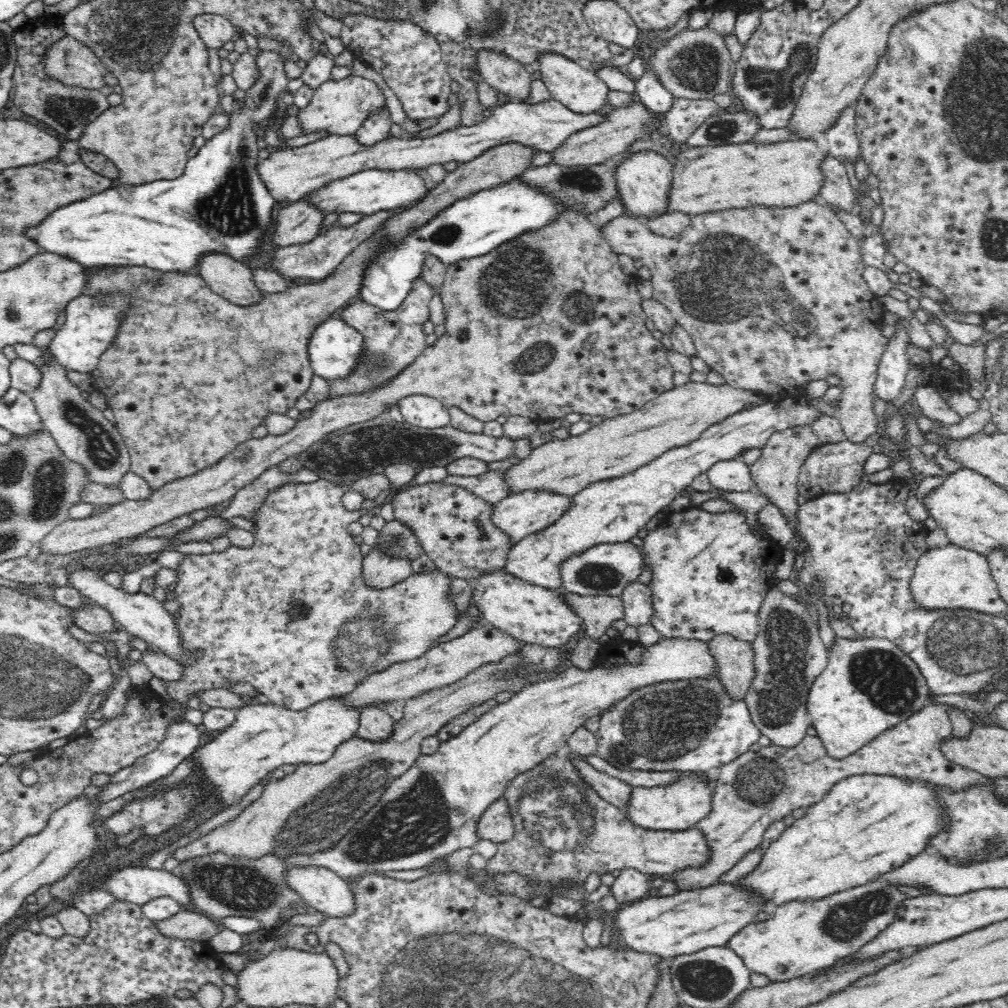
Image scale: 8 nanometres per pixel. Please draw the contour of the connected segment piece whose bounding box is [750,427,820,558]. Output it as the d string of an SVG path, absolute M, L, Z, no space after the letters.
M792 427L772 436L766 446L763 446L762 455L750 466L754 491L764 493L770 499L770 503L782 511L782 515L788 519L788 525L794 533L795 542L802 545L802 550L799 553L803 554L805 558L809 553L809 544L797 532L797 524L799 523L797 512L800 506L798 505L797 482L804 460L819 445L820 441L813 433L812 427Z

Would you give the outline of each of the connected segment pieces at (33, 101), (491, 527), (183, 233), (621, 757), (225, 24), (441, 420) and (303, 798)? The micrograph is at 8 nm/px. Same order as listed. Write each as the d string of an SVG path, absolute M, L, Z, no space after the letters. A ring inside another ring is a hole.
M37 16L28 19L23 26L13 30L17 63L13 72L12 100L24 114L50 126L62 136L69 138L70 142L77 142L82 138L86 126L108 111L110 104L107 97L98 89L62 84L47 74L45 69L47 48L68 36L61 20L62 17L58 16Z
M443 481L400 487L390 495L388 501L392 504L394 518L400 521L402 526L412 530L413 538L418 539L423 552L430 557L438 571L471 583L475 583L478 577L484 574L504 571L514 544L511 544L510 537L493 523L494 504L482 500L466 488Z
M262 51L255 61L261 75L247 91L246 108L229 114L230 128L210 138L199 149L198 156L188 160L184 176L148 184L117 186L86 200L74 201L47 216L38 228L28 230L28 237L44 251L63 254L86 267L148 267L164 273L196 275L199 260L208 253L226 254L244 264L258 258L264 239L270 234L268 231L272 226L272 210L276 202L258 175L259 148L256 144L261 138L264 119L275 111L277 97L285 88L288 89L289 80L284 73L282 53Z
M717 672L706 676L706 678L690 678L682 680L668 680L662 682L654 682L642 688L634 688L626 698L618 700L611 708L599 715L599 729L595 732L597 740L597 755L609 762L614 768L620 770L639 770L639 771L680 771L684 773L697 772L706 773L710 768L720 768L722 765L728 764L730 761L736 760L741 754L750 750L752 744L756 744L758 739L763 735L761 730L754 725L750 711L748 711L748 704L744 698L738 700L732 698L727 694L727 690L723 687L722 681L719 680Z
M217 14L198 15L193 23L207 48L216 51L221 49L226 42L235 41L240 32L226 17Z
M407 396L398 406L404 420L417 427L435 429L448 426L451 421L449 409L431 396Z
M521 652L499 663L482 665L462 680L405 700L404 718L394 723L393 735L385 741L368 741L356 736L340 744L330 760L322 764L299 764L293 774L269 779L258 800L240 815L178 848L173 862L212 854L252 860L278 856L287 861L290 857L314 856L334 850L342 836L381 799L390 783L416 762L421 755L422 740L436 735L460 714L493 700L499 692L522 690L524 681L516 677L516 673L511 674L511 679L500 677L512 670L518 660L522 660Z

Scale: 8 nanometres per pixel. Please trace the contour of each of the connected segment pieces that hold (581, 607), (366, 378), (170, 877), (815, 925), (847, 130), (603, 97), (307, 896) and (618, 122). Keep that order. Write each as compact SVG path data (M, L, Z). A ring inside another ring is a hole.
M561 590L566 596L566 603L578 613L582 619L586 638L601 643L606 629L619 620L624 620L624 603L621 596L582 596Z
M420 274L412 280L412 290L404 302L393 311L382 310L362 300L350 302L344 307L337 317L360 332L365 342L365 351L362 351L361 359L357 362L358 368L350 378L330 382L329 398L366 392L376 384L393 380L410 366L429 347L425 341L427 334L424 333L423 324L429 319L429 302L438 290L438 287L430 286Z
M138 865L122 868L106 879L100 888L113 894L117 900L140 906L160 897L170 897L180 906L195 906L189 884L167 868L158 870Z
M883 880L849 888L842 892L811 901L792 901L771 910L771 918L752 922L736 932L724 947L734 951L748 969L750 974L766 975L772 983L789 981L793 978L814 974L822 969L828 969L841 959L854 954L868 944L877 934L880 934L896 916L896 908L904 902L907 896L898 891L894 885Z
M856 104L847 107L836 123L825 132L830 157L841 164L851 163L854 167L863 158L856 129Z
M544 53L538 60L541 81L547 86L550 97L575 114L596 114L608 105L608 85L595 73L560 53Z
M294 866L284 870L284 881L290 891L298 893L298 900L302 900L321 912L322 915L345 917L354 912L354 893L348 886L348 881L338 876L329 868L321 866Z
M634 101L630 108L620 108L620 110L614 110L614 112L608 114L608 120L604 124L594 126L594 128L586 128L586 130L570 136L562 146L550 152L552 158L550 164L566 166L567 168L600 166L607 160L626 152L634 142L647 139L649 137L647 127L652 122L653 118L651 118L647 109L640 102Z

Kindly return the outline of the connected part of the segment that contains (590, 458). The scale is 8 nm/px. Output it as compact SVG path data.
M690 381L685 385L675 386L655 399L649 400L640 410L602 419L598 425L591 427L579 436L569 435L564 440L554 439L538 448L532 448L531 453L525 459L505 472L505 479L512 494L522 490L551 490L556 494L573 496L589 484L630 474L634 472L634 469L656 460L656 457L659 457L663 452L698 440L698 437L702 436L707 428L722 422L726 417L750 407L760 406L768 401L770 398L763 392L734 388L727 383L712 385Z

